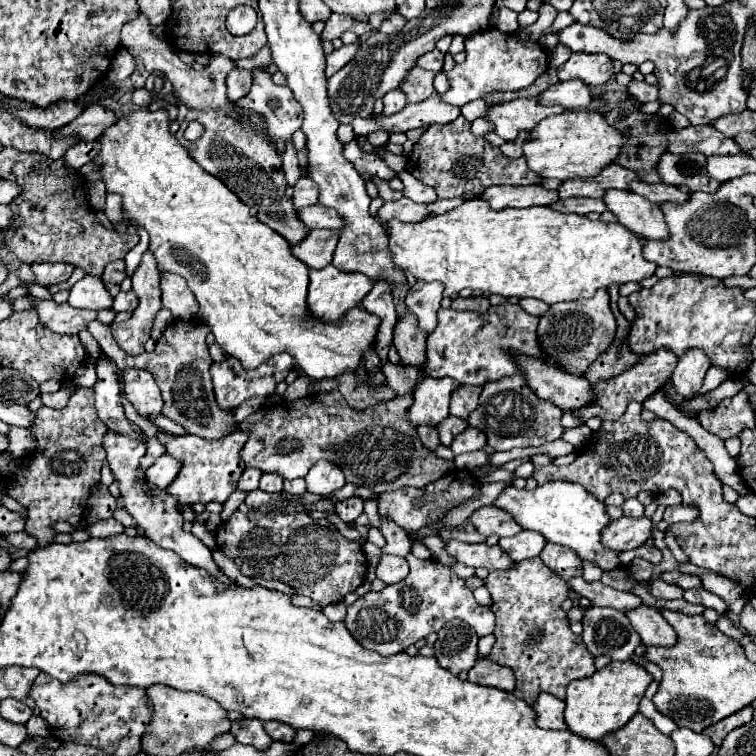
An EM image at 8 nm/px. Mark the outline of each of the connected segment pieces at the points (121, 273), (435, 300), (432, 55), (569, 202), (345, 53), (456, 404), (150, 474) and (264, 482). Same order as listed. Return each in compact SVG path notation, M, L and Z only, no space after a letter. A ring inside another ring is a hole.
M115 260L115 262L107 264L101 280L103 280L103 284L121 284L125 280L125 264L123 264L123 260Z
M439 282L423 284L419 290L411 290L405 298L407 310L417 316L419 328L425 334L435 330L437 310L441 306L441 298L443 298L443 284L439 284Z
M431 50L431 52L423 54L423 56L419 56L417 64L419 64L421 68L425 68L425 70L439 72L439 70L443 68L443 54L441 54L439 50Z
M567 198L559 200L555 204L549 204L551 208L559 212L575 212L575 214L589 214L589 212L605 212L605 202L603 200L591 200L591 198Z
M357 38L353 44L349 46L341 46L339 50L335 50L331 56L327 56L327 76L333 76L335 70L341 70L357 52L357 48L361 46L361 38Z
M457 386L451 394L451 414L459 418L467 418L473 408L477 408L481 388L479 386Z
M163 454L161 458L157 458L157 462L153 466L147 468L147 482L157 488L167 488L175 480L179 466L181 466L179 460Z
M263 474L259 480L259 488L265 492L281 492L283 478L277 474Z

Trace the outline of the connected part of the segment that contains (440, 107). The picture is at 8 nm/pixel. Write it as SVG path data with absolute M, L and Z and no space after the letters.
M431 96L417 104L407 104L401 112L391 116L371 116L371 118L355 118L351 122L353 132L357 136L367 136L375 130L387 132L407 132L413 128L421 128L423 124L447 124L459 116L459 108L443 102L437 96Z

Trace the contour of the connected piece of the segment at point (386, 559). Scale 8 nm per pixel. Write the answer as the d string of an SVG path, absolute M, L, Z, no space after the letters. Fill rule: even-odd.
M381 554L381 560L375 572L377 572L377 578L381 578L385 584L395 584L409 574L409 564L405 558Z

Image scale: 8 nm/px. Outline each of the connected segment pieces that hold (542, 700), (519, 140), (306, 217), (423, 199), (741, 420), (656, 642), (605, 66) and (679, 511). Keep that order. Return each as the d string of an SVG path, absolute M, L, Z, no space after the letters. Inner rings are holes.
M541 692L533 704L533 712L535 712L535 722L539 722L541 728L551 728L551 730L567 730L565 720L563 720L563 708L565 702Z
M519 132L519 136L515 138L515 142L513 142L513 140L511 140L511 142L503 142L501 152L503 152L505 156L509 156L509 158L519 158L519 156L523 154L521 146L523 146L523 142L525 142L527 138L529 138L527 132Z
M313 204L311 208L297 210L297 216L299 216L299 220L307 228L331 228L331 230L339 230L343 226L339 214L333 208L325 208L321 204Z
M407 170L399 172L397 176L399 176L399 178L403 180L403 184L405 184L403 194L405 194L407 198L411 198L413 202L419 202L419 204L433 204L433 202L437 202L439 196L435 196L435 190L429 188L429 186L423 186L423 182L419 182L417 178L413 178Z
M745 392L723 400L713 411L701 411L698 421L705 430L719 436L721 440L737 436L745 428L755 428L753 408Z
M641 604L639 608L625 612L631 620L635 632L639 632L645 646L671 646L675 644L675 630L661 616L661 610Z
M573 52L571 58L563 66L559 66L557 76L559 80L579 78L587 86L603 86L613 76L613 60L603 54Z
M679 504L679 506L669 506L669 508L665 508L665 512L663 512L663 520L665 520L667 524L693 522L695 516L697 516L697 512L693 510L693 506L687 506L687 508L685 508L683 504Z

